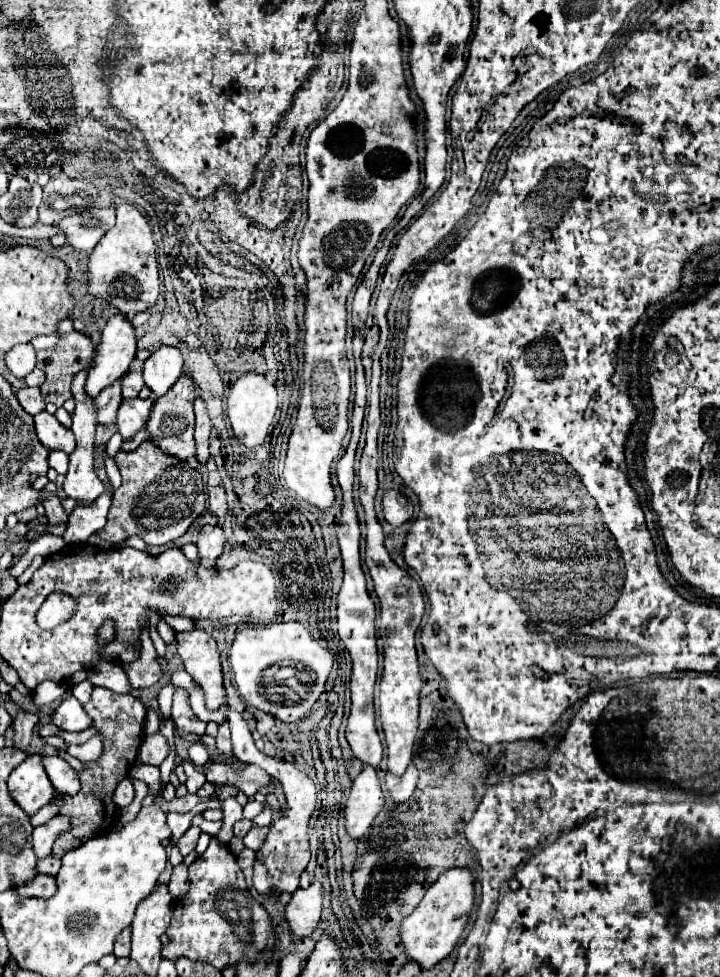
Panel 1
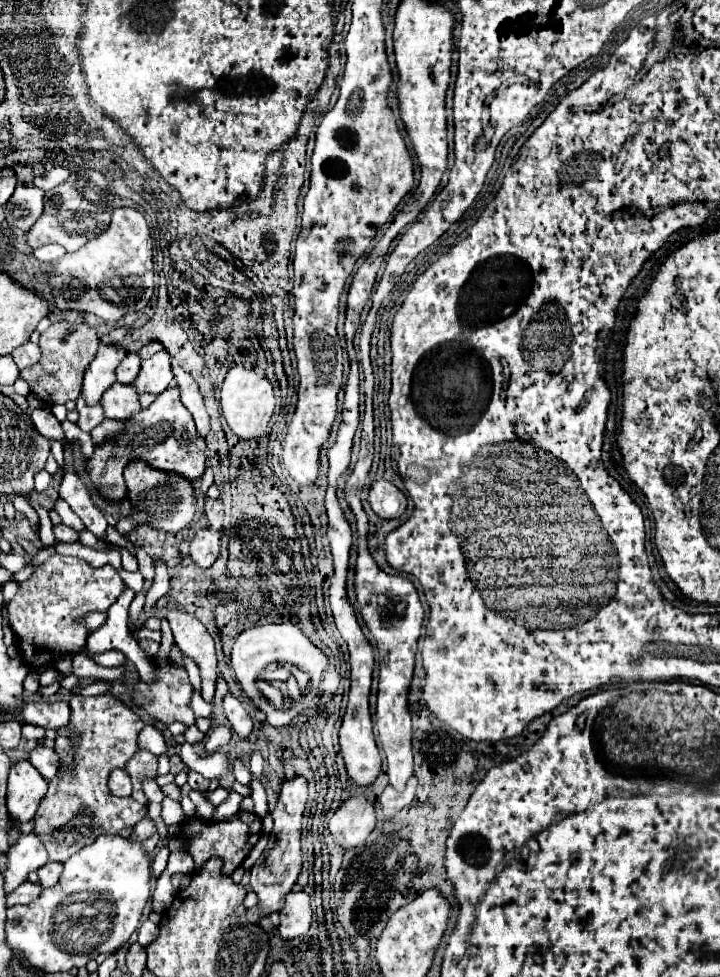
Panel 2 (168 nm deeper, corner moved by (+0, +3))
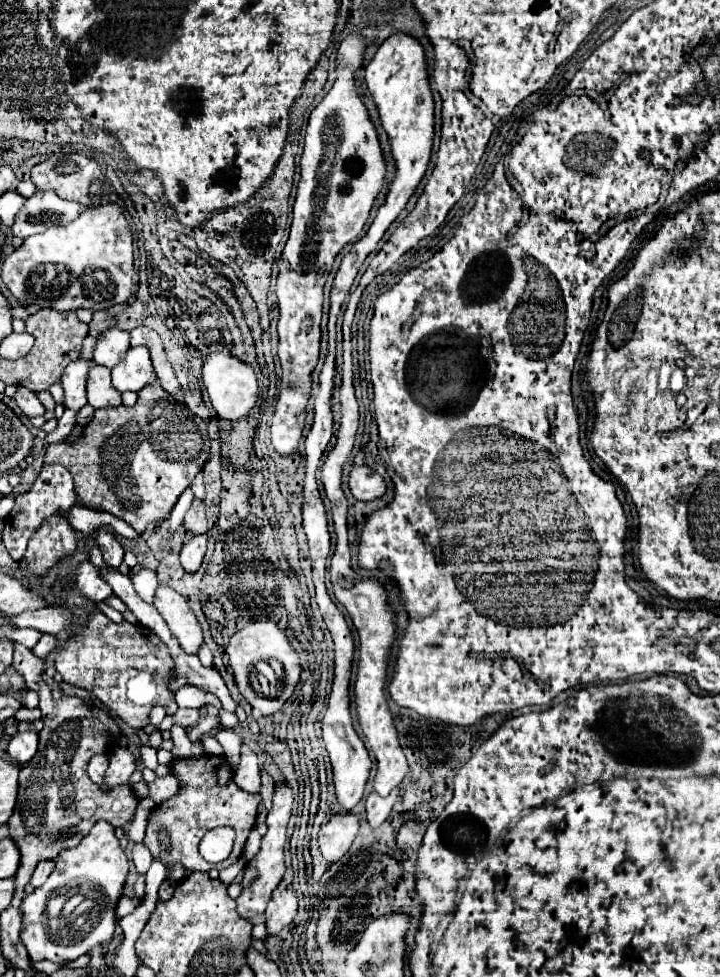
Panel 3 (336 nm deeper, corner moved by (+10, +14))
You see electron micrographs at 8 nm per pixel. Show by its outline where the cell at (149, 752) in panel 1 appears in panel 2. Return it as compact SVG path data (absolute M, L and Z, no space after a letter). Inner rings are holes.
M137 750L129 764L125 766L125 772L129 772L133 782L133 798L141 804L147 804L147 798L143 794L143 782L147 778L157 776L157 756L147 750Z

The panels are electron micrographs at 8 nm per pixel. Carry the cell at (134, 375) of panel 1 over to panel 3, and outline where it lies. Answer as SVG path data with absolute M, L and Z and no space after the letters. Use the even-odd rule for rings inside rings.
M107 329L99 335L93 361L97 365L105 365L113 369L123 359L127 349L129 349L129 333L119 329Z

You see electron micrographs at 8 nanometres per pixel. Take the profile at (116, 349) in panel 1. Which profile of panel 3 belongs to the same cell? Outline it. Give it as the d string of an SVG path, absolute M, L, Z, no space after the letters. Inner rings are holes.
M75 359L71 361L71 365L67 365L65 373L63 373L63 381L61 387L65 391L65 407L67 409L75 409L79 411L85 403L87 403L87 395L85 395L85 385L87 385L87 375L91 371L95 363L91 359Z

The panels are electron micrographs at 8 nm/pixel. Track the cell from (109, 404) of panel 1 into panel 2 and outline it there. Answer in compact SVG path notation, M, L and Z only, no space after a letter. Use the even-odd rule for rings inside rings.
M83 396L77 398L77 412L79 412L77 426L79 426L81 430L85 430L85 432L89 432L89 430L93 430L95 426L99 426L99 424L103 422L103 418L105 418L101 404L97 404L97 406L87 406L85 400L83 400Z

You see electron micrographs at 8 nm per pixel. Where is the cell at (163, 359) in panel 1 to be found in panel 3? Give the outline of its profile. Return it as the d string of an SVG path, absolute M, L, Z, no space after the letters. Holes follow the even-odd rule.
M131 347L125 359L113 367L113 385L117 391L139 391L149 383L155 383L157 375L151 363L147 347Z

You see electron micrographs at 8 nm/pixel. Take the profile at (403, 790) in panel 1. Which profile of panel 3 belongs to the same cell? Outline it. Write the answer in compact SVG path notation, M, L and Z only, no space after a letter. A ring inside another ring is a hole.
M393 789L387 797L381 797L375 791L367 797L367 819L369 819L371 827L379 827L389 817L391 807L397 801L397 797L399 797L397 789Z

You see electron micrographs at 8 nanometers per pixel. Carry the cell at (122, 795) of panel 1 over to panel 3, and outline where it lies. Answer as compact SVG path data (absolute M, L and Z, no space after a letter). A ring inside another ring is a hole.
M95 755L95 757L91 757L89 767L87 767L87 773L89 773L89 777L91 777L93 783L97 783L101 787L105 785L107 765L109 765L109 757L107 755Z

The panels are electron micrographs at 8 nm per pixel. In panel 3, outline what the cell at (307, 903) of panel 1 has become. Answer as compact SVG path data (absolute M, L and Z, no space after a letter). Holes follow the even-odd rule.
M289 887L275 889L265 911L265 925L267 925L269 935L277 935L283 927L287 927L295 919L297 903L299 899L293 889Z

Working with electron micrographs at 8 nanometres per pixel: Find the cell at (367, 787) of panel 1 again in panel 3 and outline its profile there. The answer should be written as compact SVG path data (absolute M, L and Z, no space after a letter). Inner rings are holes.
M335 813L319 829L319 849L329 863L339 861L351 847L359 831L359 817L353 813Z

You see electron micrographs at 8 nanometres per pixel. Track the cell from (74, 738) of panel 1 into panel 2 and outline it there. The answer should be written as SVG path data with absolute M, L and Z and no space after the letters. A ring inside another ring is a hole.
M29 724L22 725L22 737L25 739L41 740L45 738L45 728Z

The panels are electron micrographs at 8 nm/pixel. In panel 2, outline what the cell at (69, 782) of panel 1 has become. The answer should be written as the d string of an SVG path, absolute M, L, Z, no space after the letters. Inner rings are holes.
M39 744L37 748L31 750L29 762L39 770L39 774L41 774L45 780L51 780L51 778L57 774L59 758L57 758L57 754L55 754L53 748L47 748L47 746Z

